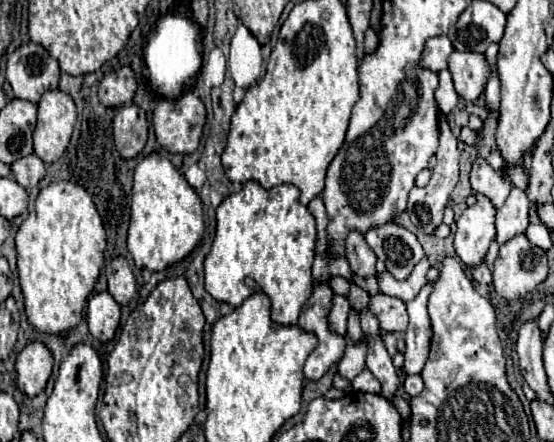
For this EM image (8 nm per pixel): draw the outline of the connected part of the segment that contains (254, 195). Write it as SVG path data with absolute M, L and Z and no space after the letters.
M257 182L243 184L241 192L227 196L217 208L217 232L211 250L203 262L205 266L205 290L217 300L231 308L239 308L245 298L257 290L269 296L273 308L273 322L291 326L297 324L301 306L313 292L311 264L315 258L315 218L305 206L299 204L299 190L291 184L281 184L265 190Z

